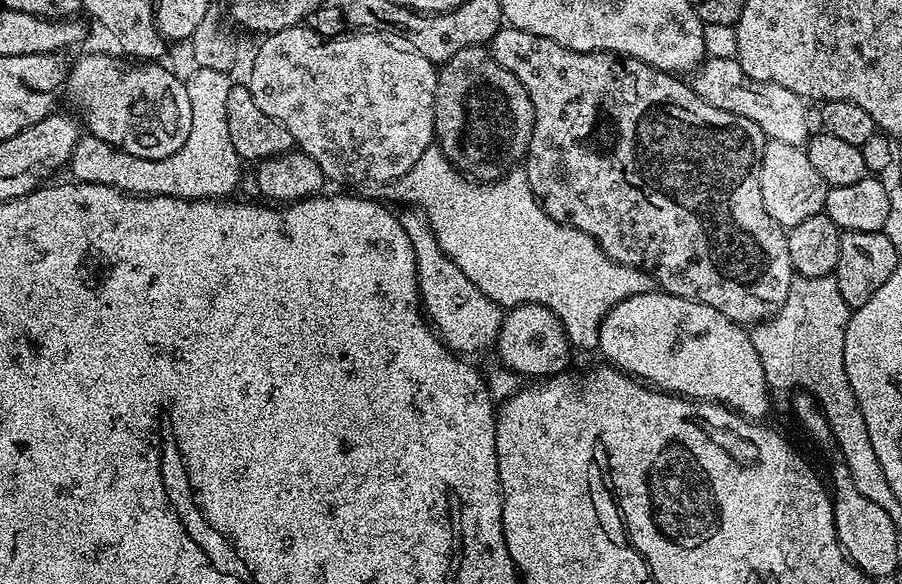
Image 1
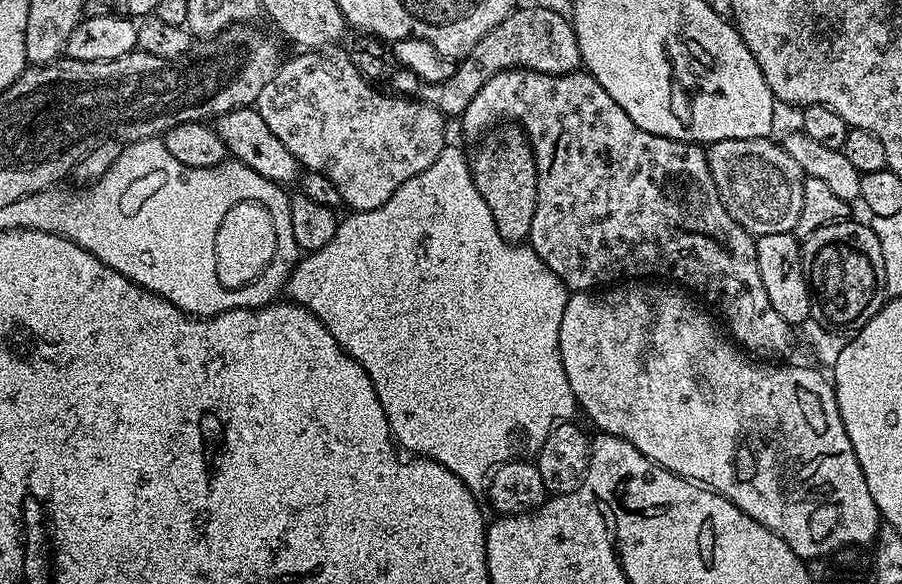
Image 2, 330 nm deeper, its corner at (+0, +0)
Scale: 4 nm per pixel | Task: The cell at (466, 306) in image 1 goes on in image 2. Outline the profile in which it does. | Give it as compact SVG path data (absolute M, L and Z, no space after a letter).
M445 146L422 170L422 174L414 174L410 182L402 182L398 190L382 206L365 212L353 211L336 225L334 238L322 246L322 250L301 255L296 267L288 275L286 296L289 301L309 308L334 334L338 346L346 354L350 354L370 374L370 382L374 382L374 390L378 394L378 402L388 419L388 431L395 443L405 453L415 454L446 466L466 487L480 490L494 469L505 461L513 459L516 443L520 436L525 436L534 446L540 446L560 421L571 421L578 412L574 394L570 390L570 382L566 378L566 370L562 366L562 354L558 346L558 330L562 326L562 314L566 310L570 290L551 272L538 258L538 254L527 243L511 244L498 234L498 226L494 226L494 214L490 214L490 206L486 206L486 198L478 194L478 186L474 186L472 169L466 159L466 152L460 148Z

